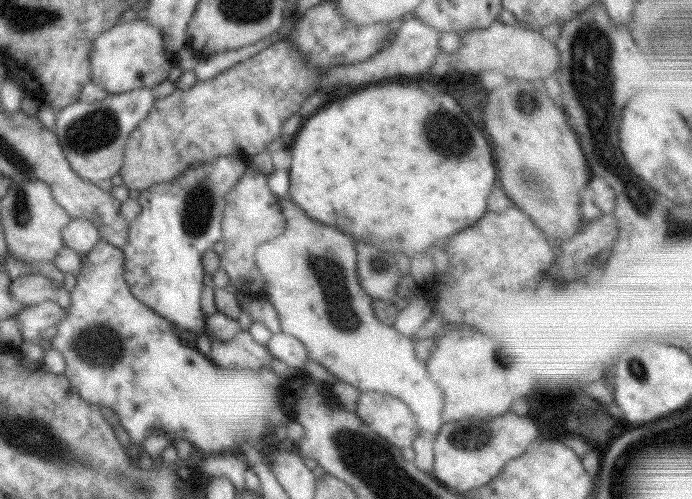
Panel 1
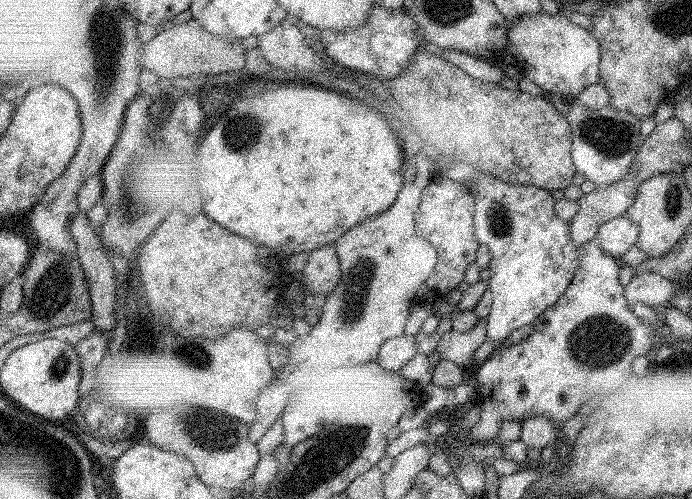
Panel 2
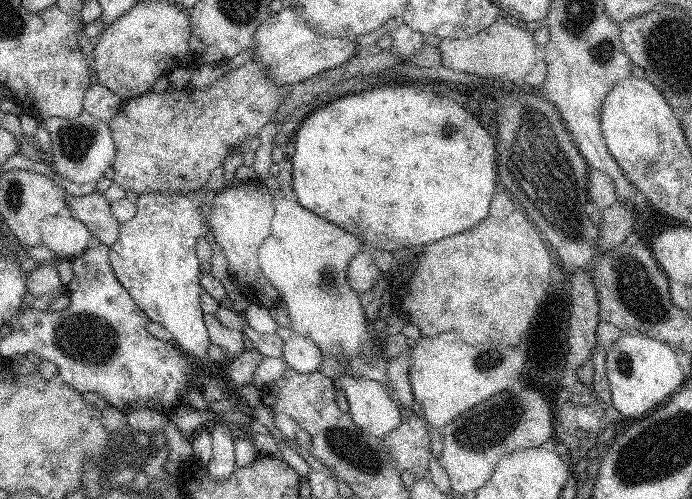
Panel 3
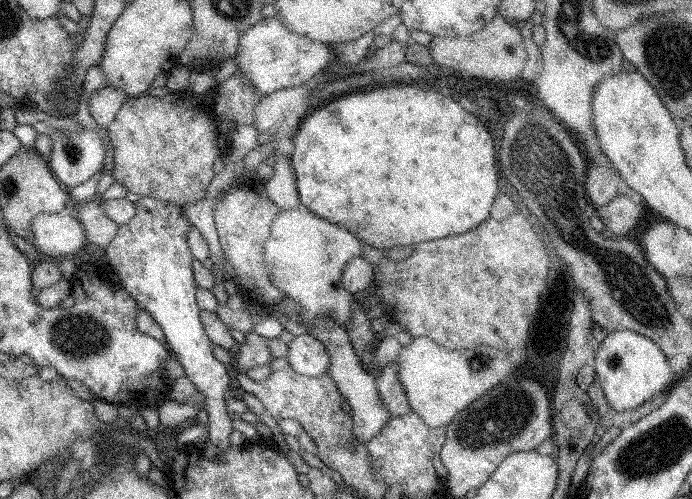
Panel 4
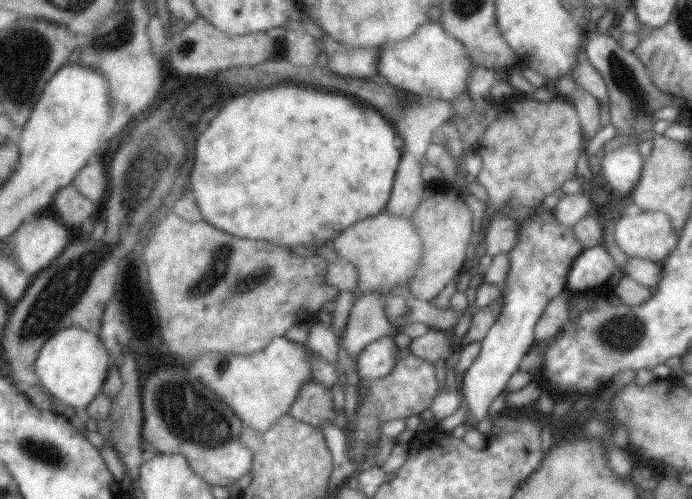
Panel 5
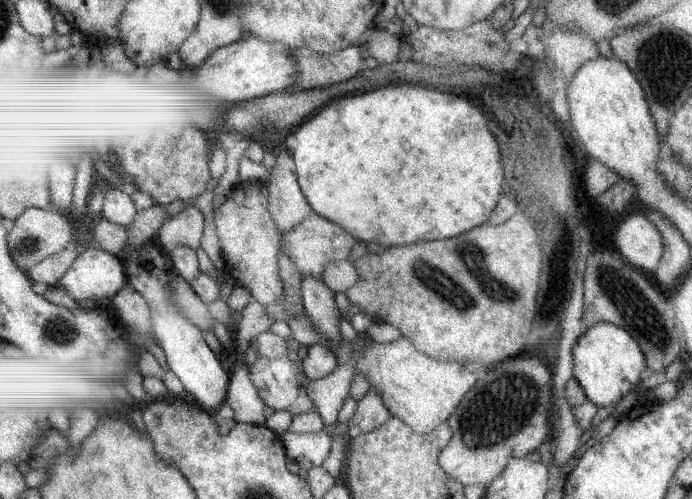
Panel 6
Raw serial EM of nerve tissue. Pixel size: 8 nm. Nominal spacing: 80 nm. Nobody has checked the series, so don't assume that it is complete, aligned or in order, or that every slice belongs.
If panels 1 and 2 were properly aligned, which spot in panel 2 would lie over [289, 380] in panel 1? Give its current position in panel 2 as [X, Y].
[402, 380]

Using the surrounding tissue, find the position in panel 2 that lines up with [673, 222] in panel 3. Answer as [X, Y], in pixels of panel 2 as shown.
[18, 222]

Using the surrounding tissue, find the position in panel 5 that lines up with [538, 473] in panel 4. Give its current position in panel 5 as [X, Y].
[153, 473]

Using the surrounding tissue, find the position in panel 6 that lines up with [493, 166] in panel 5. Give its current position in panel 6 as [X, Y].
[198, 166]

